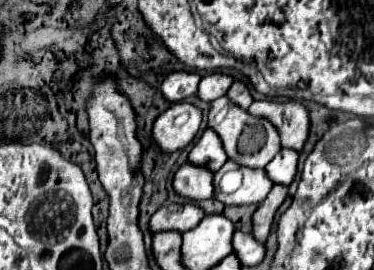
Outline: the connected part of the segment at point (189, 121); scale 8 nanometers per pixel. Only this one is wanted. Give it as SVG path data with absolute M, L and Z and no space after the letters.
M187 102L169 106L153 124L153 140L161 152L183 150L195 138L201 124L201 110Z

